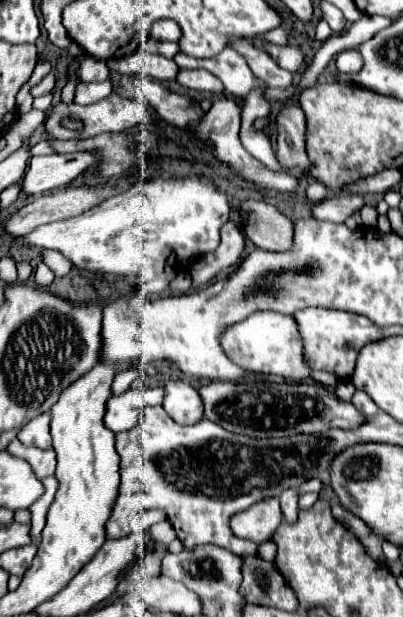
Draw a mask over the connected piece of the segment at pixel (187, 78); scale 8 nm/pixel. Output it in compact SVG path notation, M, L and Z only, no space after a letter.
M179 69L176 82L197 91L223 91L223 85L205 69Z

